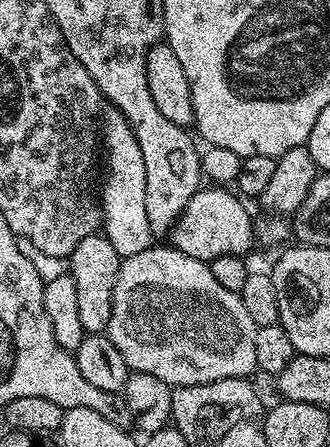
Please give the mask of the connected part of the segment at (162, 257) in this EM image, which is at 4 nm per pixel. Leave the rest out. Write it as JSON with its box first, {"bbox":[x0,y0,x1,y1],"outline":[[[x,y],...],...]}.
{"bbox":[107,246,258,388],"outline":[[[152,246],[143,252],[136,253],[135,256],[122,259],[119,276],[116,277],[115,282],[107,337],[111,340],[111,344],[115,344],[115,348],[119,348],[119,356],[123,356],[130,371],[147,372],[151,376],[159,376],[159,380],[163,380],[168,386],[174,388],[207,384],[224,378],[249,378],[257,370],[257,361],[255,360],[255,332],[257,328],[258,326],[251,320],[247,308],[243,308],[241,295],[223,288],[223,284],[219,284],[219,280],[216,280],[215,276],[212,275],[208,263],[187,256],[171,246],[166,246],[166,248]]]}

